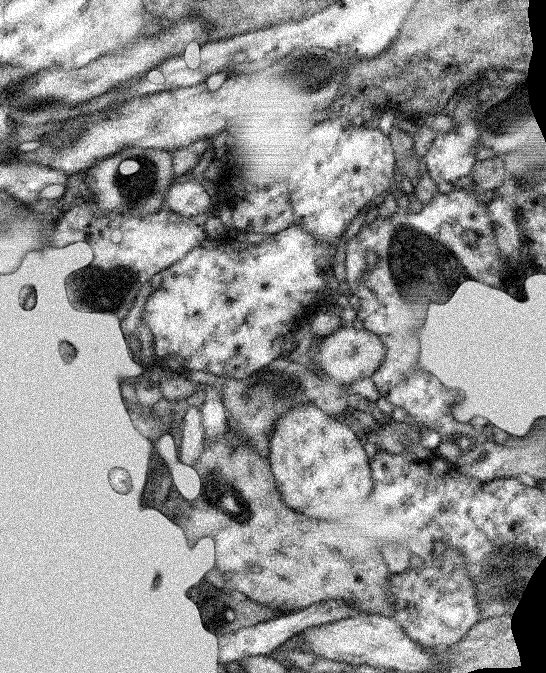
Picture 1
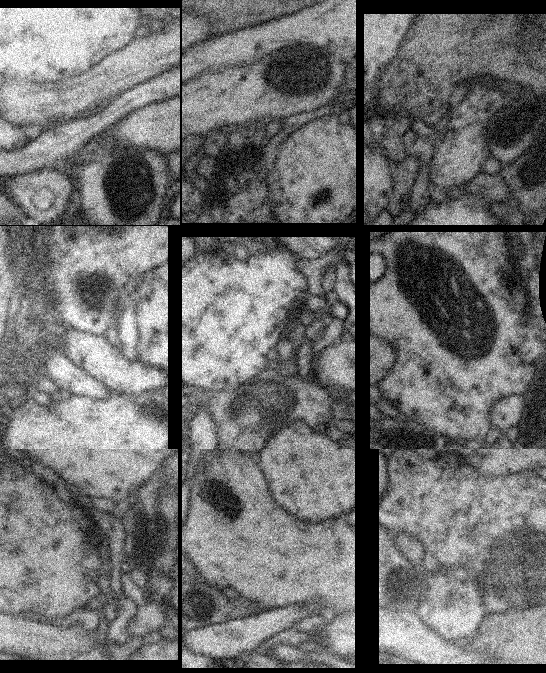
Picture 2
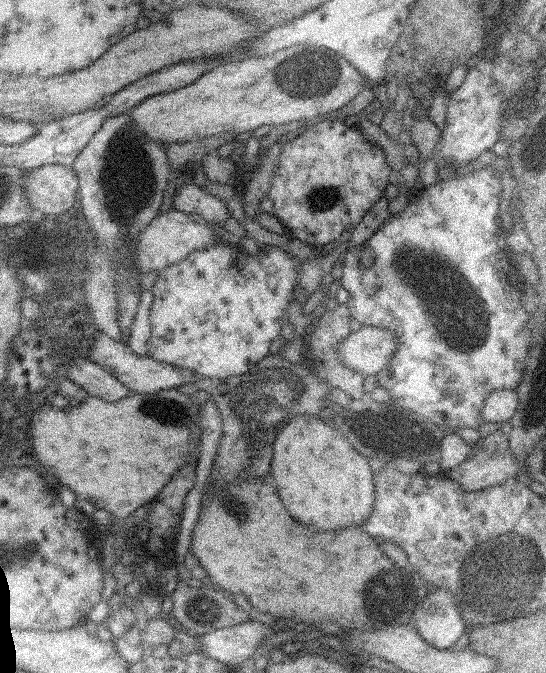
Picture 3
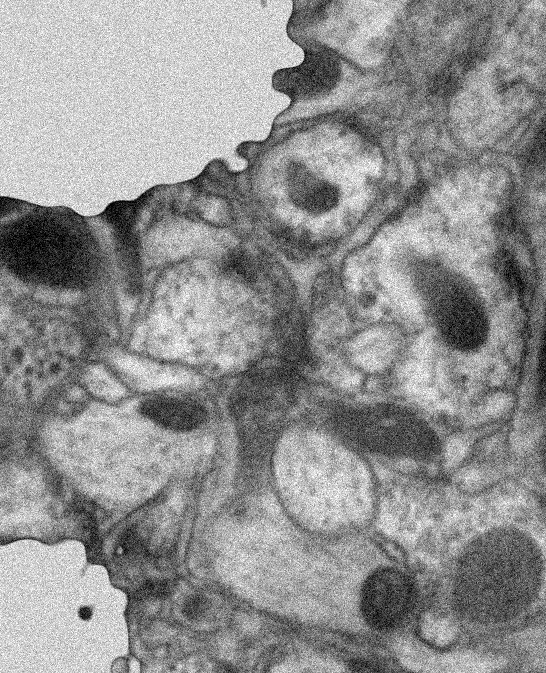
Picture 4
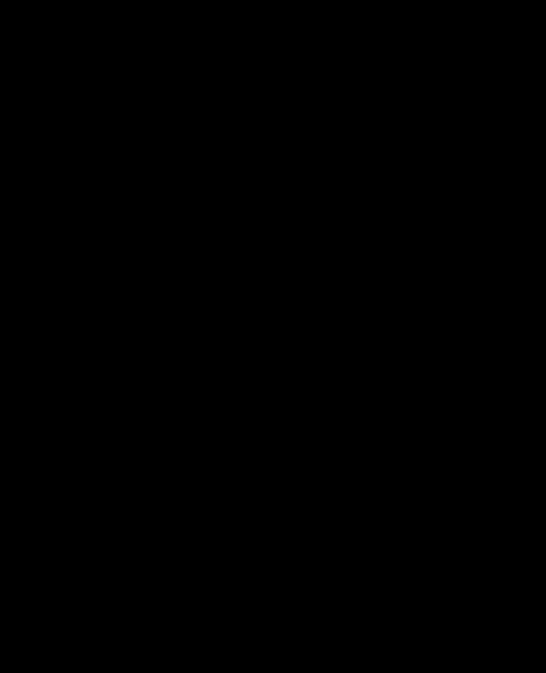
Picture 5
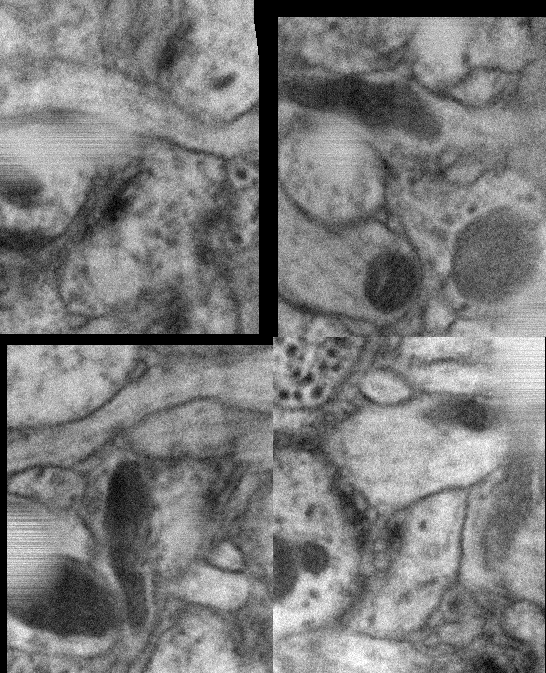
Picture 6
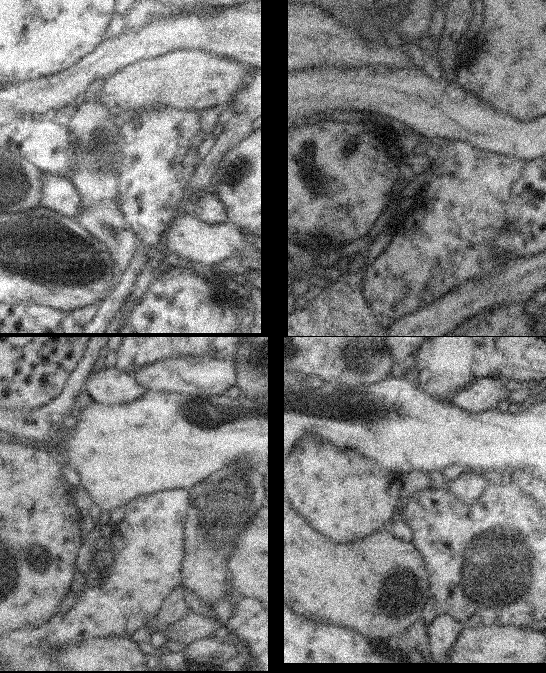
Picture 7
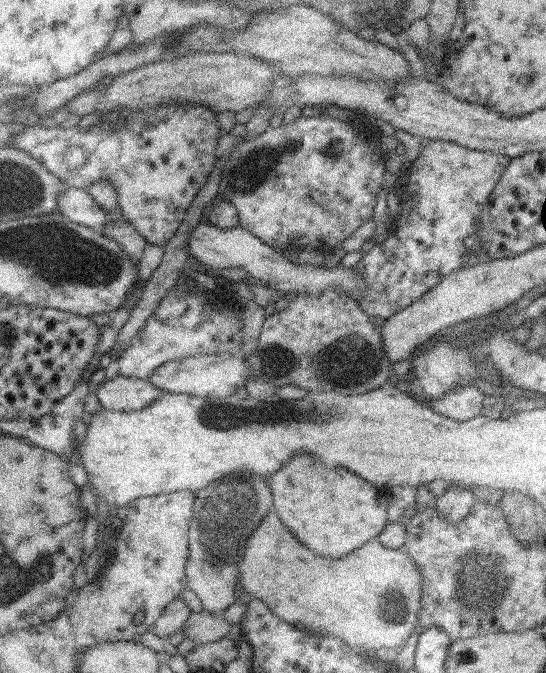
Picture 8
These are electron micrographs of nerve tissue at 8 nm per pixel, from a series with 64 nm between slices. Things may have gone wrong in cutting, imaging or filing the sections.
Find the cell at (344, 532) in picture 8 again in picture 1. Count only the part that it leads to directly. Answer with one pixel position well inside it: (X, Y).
(324, 473)

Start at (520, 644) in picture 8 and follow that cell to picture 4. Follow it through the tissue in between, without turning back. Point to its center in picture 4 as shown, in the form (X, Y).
(460, 666)

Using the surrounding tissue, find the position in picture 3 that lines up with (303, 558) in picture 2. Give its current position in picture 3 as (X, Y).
(313, 563)

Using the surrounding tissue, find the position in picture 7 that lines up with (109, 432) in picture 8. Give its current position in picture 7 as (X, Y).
(103, 430)

